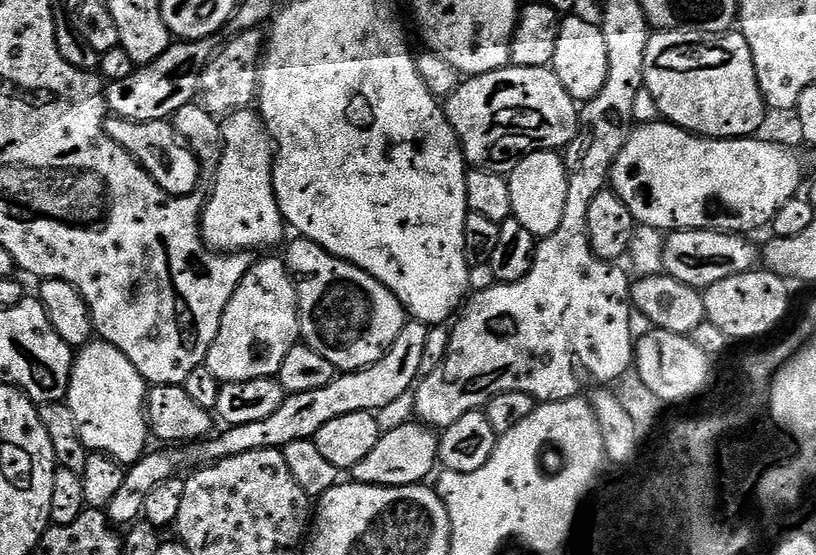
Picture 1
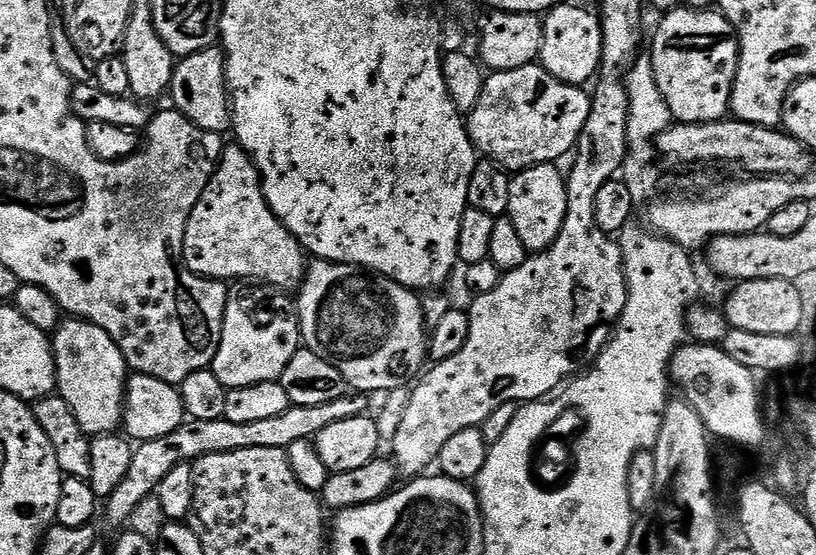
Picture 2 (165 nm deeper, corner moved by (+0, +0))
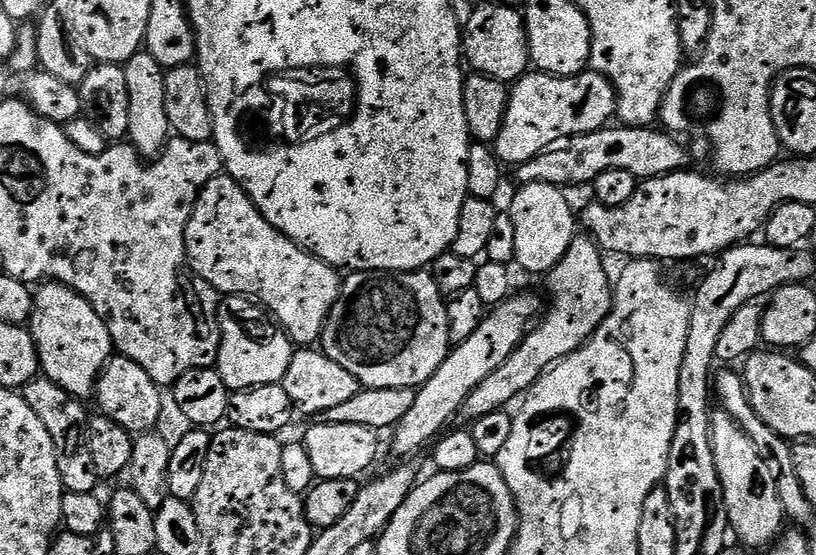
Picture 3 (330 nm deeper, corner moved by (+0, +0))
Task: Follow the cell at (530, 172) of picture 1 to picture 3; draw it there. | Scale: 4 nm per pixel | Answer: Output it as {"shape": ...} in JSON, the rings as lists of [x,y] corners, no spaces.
{"shape":[[[525,184],[516,188],[510,215],[514,222],[515,263],[528,272],[551,272],[570,250],[572,239],[578,234],[578,216],[572,213],[572,204],[564,197],[563,187],[546,184]]]}

